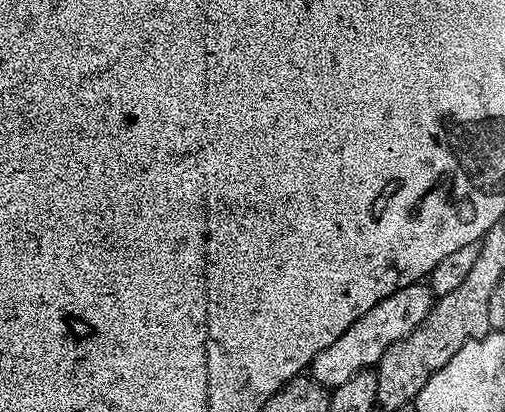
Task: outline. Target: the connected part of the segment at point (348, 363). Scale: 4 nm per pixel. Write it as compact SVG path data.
M427 283L411 284L402 286L402 290L394 290L394 294L382 298L378 306L370 306L370 310L366 310L366 314L362 314L362 318L358 318L358 322L354 322L350 330L342 334L342 338L334 338L333 344L326 346L326 350L322 350L312 359L312 379L323 388L331 390L342 386L342 382L347 382L349 378L354 378L354 374L379 364L382 354L386 354L386 350L394 346L394 342L406 338L406 334L413 332L422 322L422 318L430 314L433 303L432 290Z

